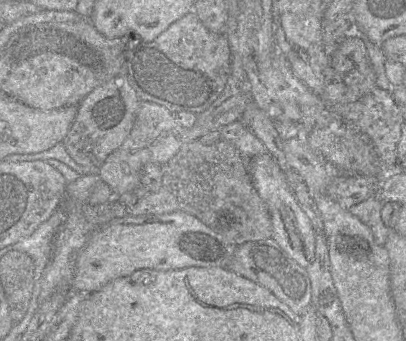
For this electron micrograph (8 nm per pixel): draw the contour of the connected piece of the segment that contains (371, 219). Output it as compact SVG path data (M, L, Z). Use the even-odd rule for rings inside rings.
M377 195L364 200L348 209L348 212L357 217L364 223L373 235L374 241L378 245L384 245L390 228L388 228L381 219L381 209L383 202Z

